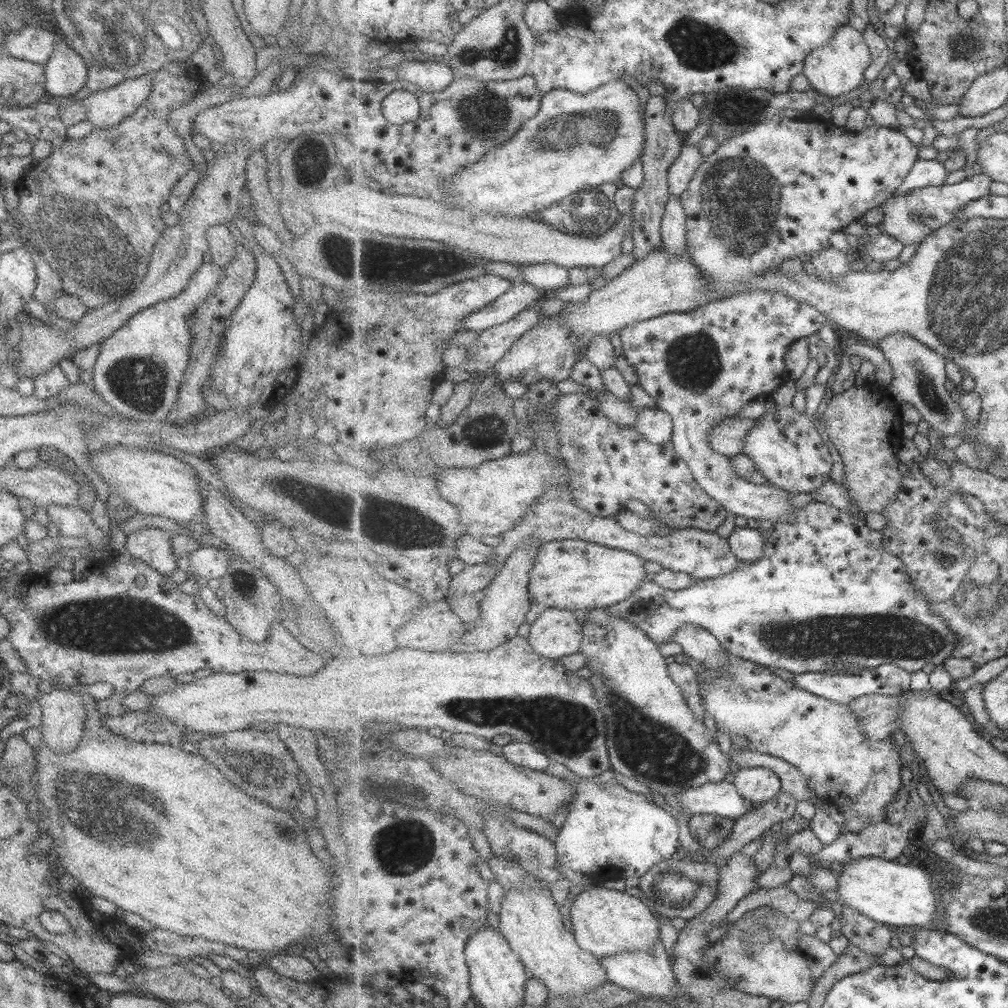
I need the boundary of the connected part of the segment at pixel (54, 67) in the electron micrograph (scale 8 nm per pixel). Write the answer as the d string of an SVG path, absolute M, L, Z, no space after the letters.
M63 41L54 47L43 70L46 95L58 97L68 97L79 92L85 85L88 73L82 59Z

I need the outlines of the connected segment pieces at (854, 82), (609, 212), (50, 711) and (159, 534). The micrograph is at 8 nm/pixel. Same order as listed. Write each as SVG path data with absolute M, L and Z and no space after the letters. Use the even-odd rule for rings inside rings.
M853 26L837 28L832 40L822 48L813 50L805 62L802 74L809 80L811 87L827 96L843 96L859 88L864 82L865 72L872 66L872 52L864 40L864 34Z
M613 183L590 187L583 190L576 197L570 197L539 212L540 220L551 226L557 227L563 233L574 234L579 237L599 237L611 229L618 219L618 214L613 208L617 186ZM573 208L573 212L571 211Z
M54 689L38 694L42 710L40 744L49 751L69 753L75 750L84 730L86 710L76 692Z
M140 528L126 536L125 553L142 560L160 575L171 575L176 558L171 551L170 536L159 528Z

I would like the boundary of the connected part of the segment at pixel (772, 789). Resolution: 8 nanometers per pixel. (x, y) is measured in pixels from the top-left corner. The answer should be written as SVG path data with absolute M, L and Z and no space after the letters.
M743 768L732 778L739 794L757 804L771 802L782 789L776 772L768 768Z

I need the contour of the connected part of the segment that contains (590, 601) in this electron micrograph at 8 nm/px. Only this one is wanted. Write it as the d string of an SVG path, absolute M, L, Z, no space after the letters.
M580 539L553 541L544 545L533 566L532 579L529 582L531 601L545 608L559 608L569 611L605 609L620 604L630 598L647 578L652 580L652 574L645 570L645 559L633 551L613 549Z

